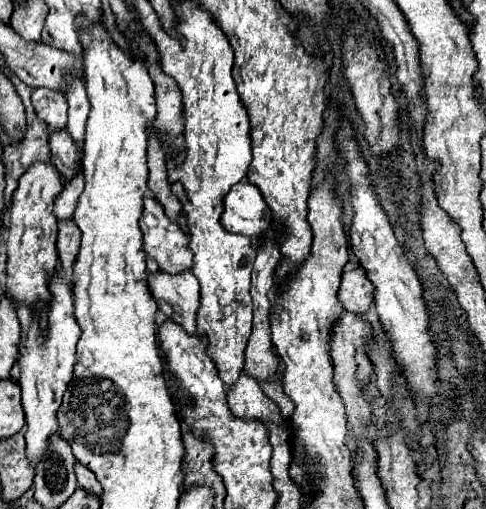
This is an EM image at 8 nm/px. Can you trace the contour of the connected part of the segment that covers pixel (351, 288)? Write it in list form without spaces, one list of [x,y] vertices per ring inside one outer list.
[[[362,267],[354,271],[346,271],[342,275],[342,283],[338,289],[338,301],[346,311],[360,315],[366,313],[370,303],[374,301],[374,285],[368,281]]]

